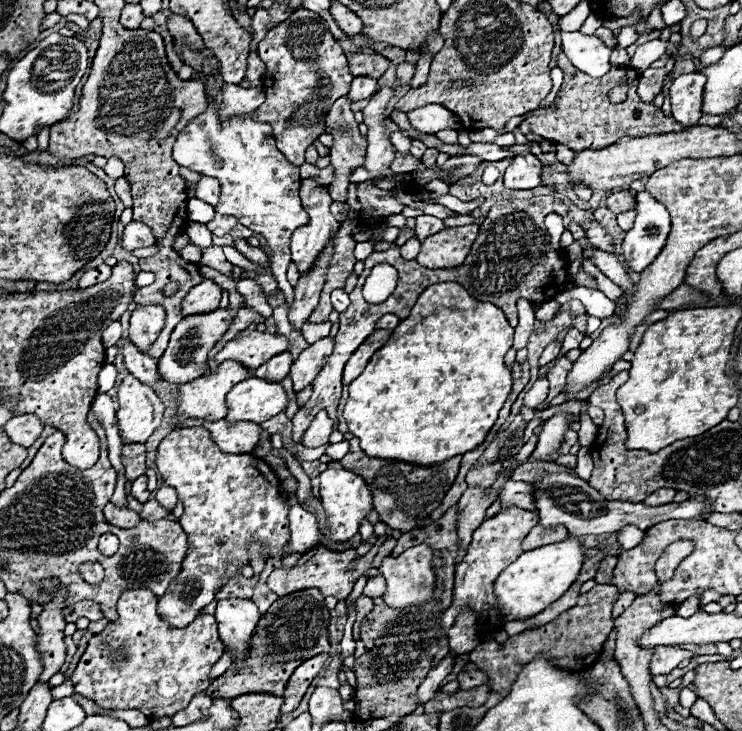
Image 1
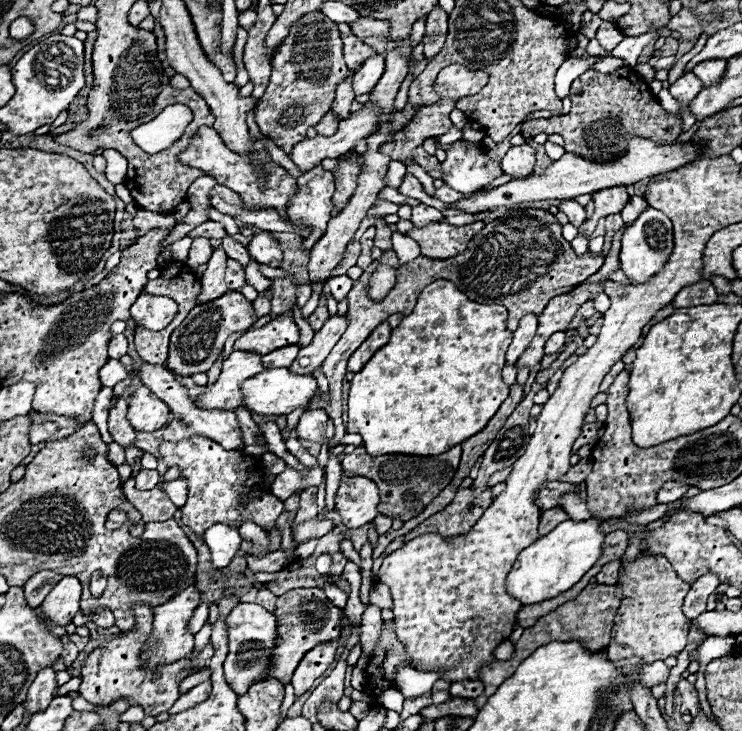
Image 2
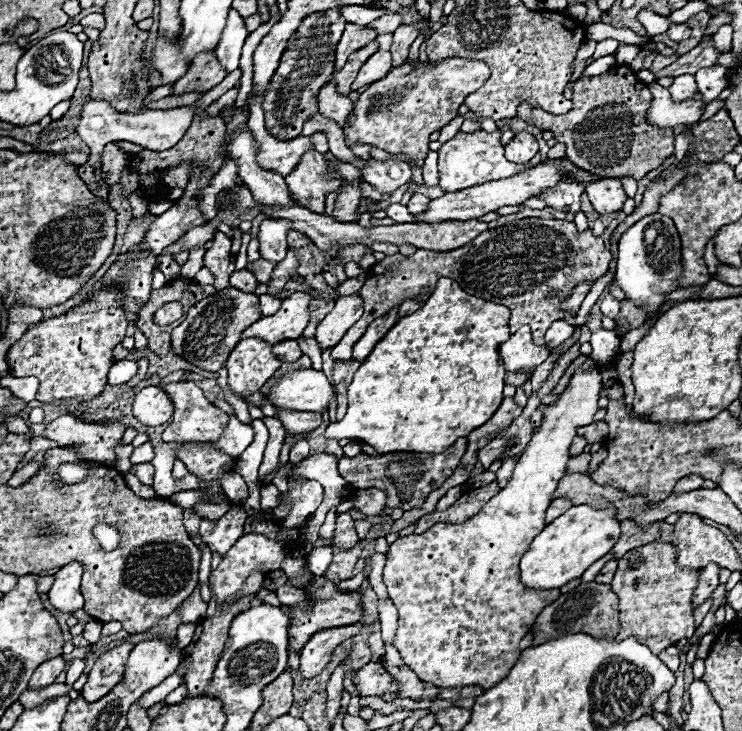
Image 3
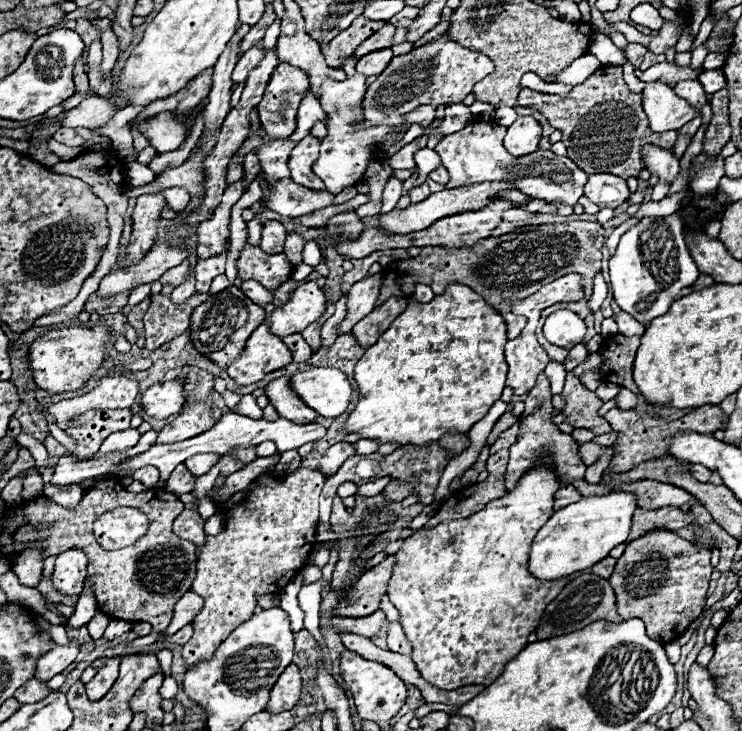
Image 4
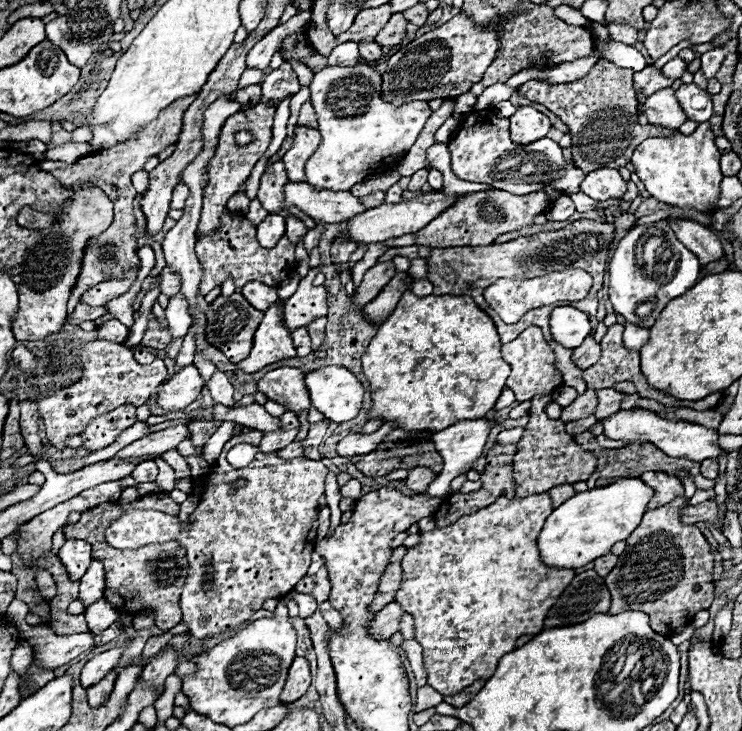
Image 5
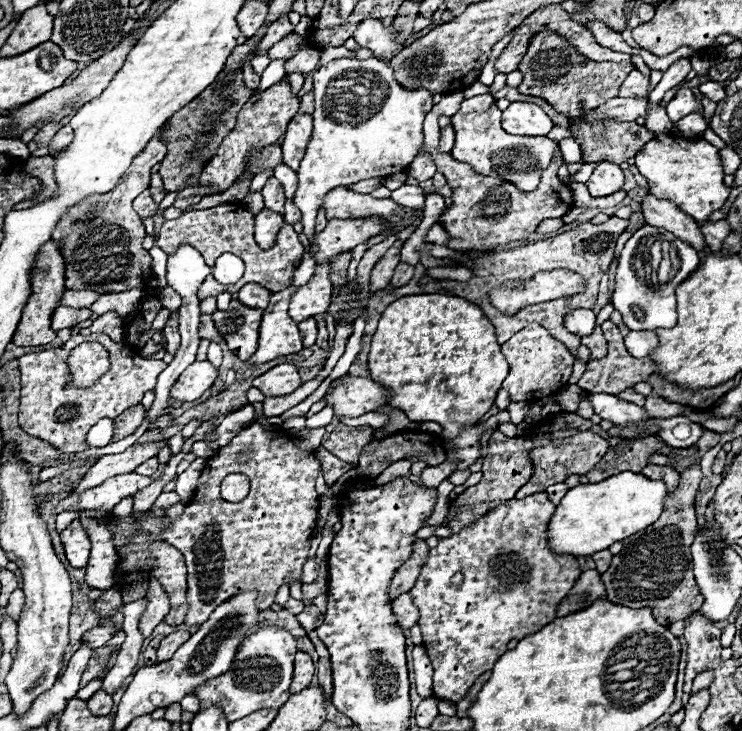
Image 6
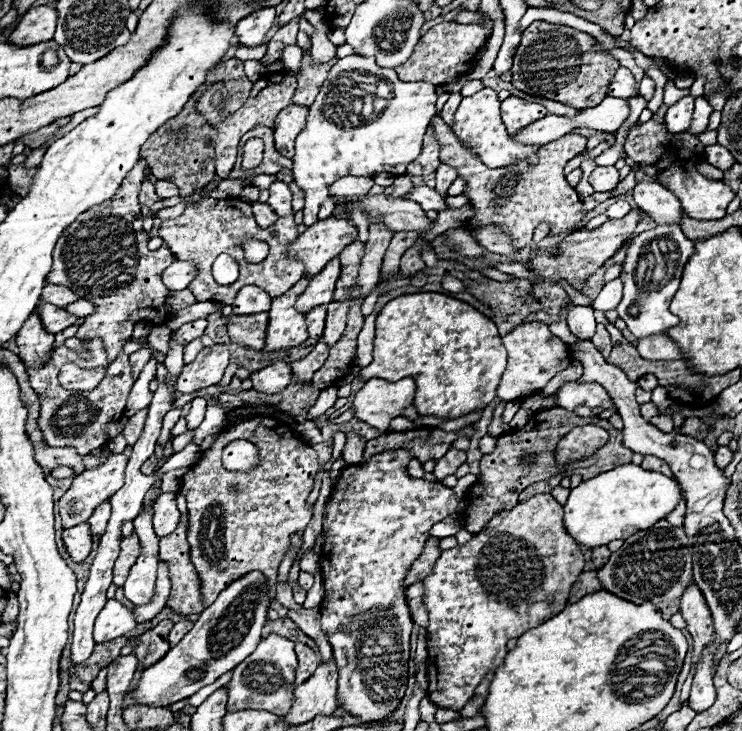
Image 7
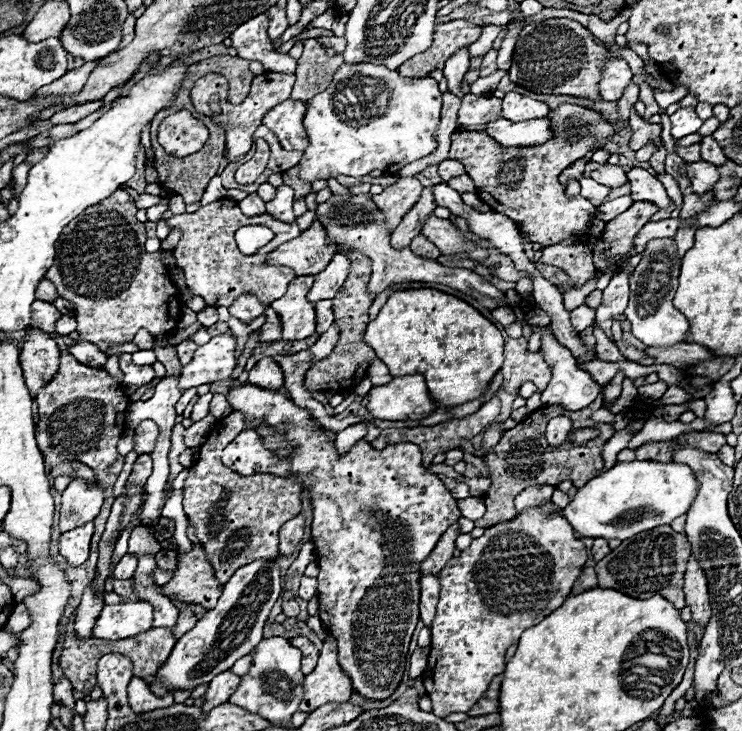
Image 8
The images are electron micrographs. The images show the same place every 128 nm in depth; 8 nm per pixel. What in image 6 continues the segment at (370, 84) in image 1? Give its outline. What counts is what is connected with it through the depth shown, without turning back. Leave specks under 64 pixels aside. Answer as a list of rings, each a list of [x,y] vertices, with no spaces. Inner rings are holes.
[[[368,18],[364,22],[358,24],[356,32],[354,32],[354,40],[362,46],[372,50],[376,56],[392,56],[396,54],[400,48],[404,48],[404,44],[396,44],[394,42],[394,34],[390,32],[390,28],[384,28],[382,22]]]

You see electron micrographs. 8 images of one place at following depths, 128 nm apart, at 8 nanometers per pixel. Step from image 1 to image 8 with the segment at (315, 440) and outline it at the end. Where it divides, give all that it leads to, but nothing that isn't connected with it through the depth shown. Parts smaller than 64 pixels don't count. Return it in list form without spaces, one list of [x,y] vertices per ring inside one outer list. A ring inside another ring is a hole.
[[[264,358],[260,360],[248,376],[248,384],[260,386],[260,388],[268,388],[268,390],[278,390],[284,386],[284,374],[282,368],[278,366],[278,362],[274,362],[274,358]]]

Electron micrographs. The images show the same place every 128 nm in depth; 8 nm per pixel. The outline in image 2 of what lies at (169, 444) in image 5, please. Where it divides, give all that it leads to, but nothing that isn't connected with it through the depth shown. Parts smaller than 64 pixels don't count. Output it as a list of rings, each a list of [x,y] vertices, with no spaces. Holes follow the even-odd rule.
[[[142,362],[138,368],[136,368],[136,374],[140,376],[142,384],[146,388],[150,388],[152,394],[156,394],[158,398],[162,398],[162,402],[168,404],[168,408],[174,412],[174,420],[166,426],[164,430],[164,440],[182,440],[182,438],[188,438],[188,436],[198,436],[202,434],[204,438],[210,438],[210,440],[216,440],[224,450],[240,450],[244,448],[244,442],[242,442],[242,430],[240,430],[240,424],[238,424],[238,418],[234,412],[226,412],[226,410],[202,410],[202,408],[196,408],[194,406],[194,400],[188,398],[188,388],[182,386],[176,376],[172,372],[168,372],[164,366],[160,364],[148,364],[148,362]]]

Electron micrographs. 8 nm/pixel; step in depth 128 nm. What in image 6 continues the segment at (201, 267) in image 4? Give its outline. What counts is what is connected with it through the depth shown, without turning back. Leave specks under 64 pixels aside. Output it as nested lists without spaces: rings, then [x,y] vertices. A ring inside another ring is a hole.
[[[220,204],[220,206],[208,208],[208,210],[192,210],[192,212],[184,212],[176,220],[166,220],[160,228],[156,244],[164,252],[172,252],[172,250],[176,250],[176,246],[182,240],[190,242],[190,246],[194,246],[204,256],[208,266],[214,266],[216,258],[224,252],[232,252],[232,254],[240,256],[246,264],[246,272],[236,284],[224,286],[224,284],[218,284],[214,280],[214,276],[208,276],[208,280],[204,280],[204,284],[198,290],[200,300],[204,300],[206,296],[218,296],[220,292],[232,292],[234,294],[248,282],[256,282],[256,284],[260,284],[260,286],[264,286],[272,292],[284,290],[284,288],[290,286],[294,270],[298,268],[298,264],[302,262],[302,256],[304,256],[304,246],[300,244],[298,234],[294,232],[294,228],[290,224],[282,226],[282,230],[278,232],[276,244],[270,250],[262,250],[254,242],[254,214],[250,214],[240,204]]]

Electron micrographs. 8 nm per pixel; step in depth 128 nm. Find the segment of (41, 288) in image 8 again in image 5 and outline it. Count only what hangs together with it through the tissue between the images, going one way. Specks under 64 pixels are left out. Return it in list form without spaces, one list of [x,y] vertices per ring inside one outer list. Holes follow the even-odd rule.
[[[134,266],[134,268],[126,270],[120,278],[112,278],[112,280],[100,282],[98,286],[90,288],[90,290],[80,298],[80,302],[86,302],[86,304],[90,304],[90,306],[104,306],[104,304],[108,304],[110,300],[114,300],[114,298],[126,294],[126,290],[130,290],[130,286],[136,282],[138,270],[140,270],[140,266]]]

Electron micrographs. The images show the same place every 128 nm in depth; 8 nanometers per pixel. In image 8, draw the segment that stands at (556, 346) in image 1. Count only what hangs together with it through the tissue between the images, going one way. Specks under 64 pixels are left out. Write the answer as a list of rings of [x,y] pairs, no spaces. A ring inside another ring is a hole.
[[[582,304],[570,312],[570,322],[576,332],[584,332],[588,326],[594,324],[594,310],[588,308],[586,304]]]

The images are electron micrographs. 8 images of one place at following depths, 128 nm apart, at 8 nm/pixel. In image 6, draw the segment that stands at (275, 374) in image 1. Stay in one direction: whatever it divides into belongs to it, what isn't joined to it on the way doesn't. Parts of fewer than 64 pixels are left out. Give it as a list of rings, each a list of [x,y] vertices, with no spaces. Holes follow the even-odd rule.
[[[310,318],[306,322],[300,322],[298,328],[300,328],[300,334],[302,334],[304,348],[312,346],[316,342],[316,334],[318,334],[318,330],[316,330],[316,318]]]

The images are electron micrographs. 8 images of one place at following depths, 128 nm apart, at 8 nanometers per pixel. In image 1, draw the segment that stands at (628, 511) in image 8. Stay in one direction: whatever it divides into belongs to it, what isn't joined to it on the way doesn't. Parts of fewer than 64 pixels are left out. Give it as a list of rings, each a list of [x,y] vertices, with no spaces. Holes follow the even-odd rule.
[[[566,536],[564,542],[556,542],[520,554],[506,570],[502,570],[494,582],[494,594],[498,598],[502,624],[532,618],[540,614],[544,608],[548,608],[552,602],[556,602],[570,588],[570,584],[582,568],[582,548],[584,546],[576,540],[576,536]]]

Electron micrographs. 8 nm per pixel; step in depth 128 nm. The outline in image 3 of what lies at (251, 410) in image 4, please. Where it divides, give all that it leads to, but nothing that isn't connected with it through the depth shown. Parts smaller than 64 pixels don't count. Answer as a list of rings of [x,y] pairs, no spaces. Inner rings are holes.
[[[254,420],[252,428],[256,432],[256,438],[244,450],[244,454],[236,460],[234,472],[242,474],[242,478],[248,482],[248,486],[252,490],[256,490],[254,486],[256,486],[256,480],[258,480],[258,468],[260,468],[260,462],[262,462],[262,454],[264,454],[266,442],[268,442],[268,430],[266,430],[266,426],[264,426],[262,420]]]

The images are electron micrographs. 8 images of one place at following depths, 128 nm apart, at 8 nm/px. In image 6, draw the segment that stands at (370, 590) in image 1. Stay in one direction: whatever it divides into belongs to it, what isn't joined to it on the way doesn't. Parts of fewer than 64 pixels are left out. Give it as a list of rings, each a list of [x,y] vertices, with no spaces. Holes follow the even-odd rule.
[[[414,646],[412,650],[414,660],[414,674],[416,674],[416,690],[422,698],[432,696],[432,664],[426,656],[426,650],[422,646]]]

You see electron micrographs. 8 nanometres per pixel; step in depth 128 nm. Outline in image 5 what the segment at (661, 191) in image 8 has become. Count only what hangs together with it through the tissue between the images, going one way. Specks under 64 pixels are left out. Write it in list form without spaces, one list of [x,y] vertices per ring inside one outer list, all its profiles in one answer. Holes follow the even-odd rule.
[[[682,220],[682,222],[674,222],[672,228],[678,240],[698,256],[702,266],[724,258],[724,248],[720,238],[704,224],[698,224],[694,220]]]

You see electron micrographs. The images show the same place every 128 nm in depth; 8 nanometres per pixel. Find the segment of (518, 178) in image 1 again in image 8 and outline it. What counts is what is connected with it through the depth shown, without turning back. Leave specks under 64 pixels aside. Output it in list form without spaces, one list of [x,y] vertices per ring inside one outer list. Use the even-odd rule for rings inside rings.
[[[508,92],[504,96],[502,114],[506,120],[522,122],[522,120],[530,120],[530,118],[544,118],[544,116],[548,116],[548,112],[550,112],[550,108],[544,102],[532,100],[528,96],[522,96],[516,92]]]

